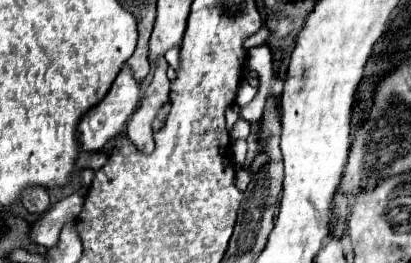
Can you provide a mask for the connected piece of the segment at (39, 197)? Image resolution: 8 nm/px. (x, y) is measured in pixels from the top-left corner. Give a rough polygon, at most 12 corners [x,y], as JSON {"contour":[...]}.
{"contour":[[32,187],[22,197],[30,213],[50,209],[48,191]]}

